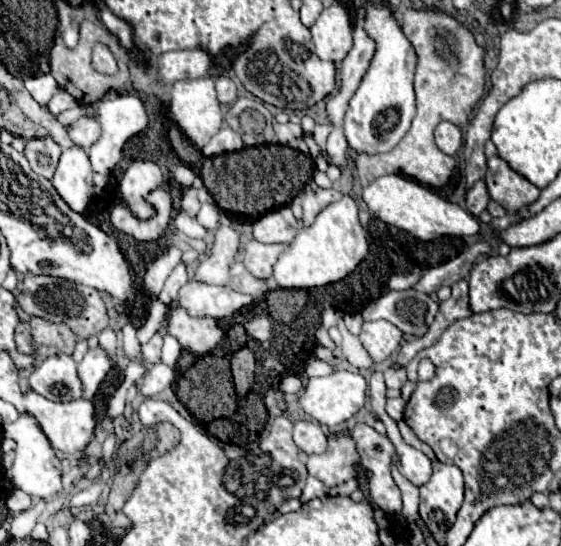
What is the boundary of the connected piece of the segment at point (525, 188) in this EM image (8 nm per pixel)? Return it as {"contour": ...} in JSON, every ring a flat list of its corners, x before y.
{"contour":[[499,155,487,159,485,183,491,199,497,201,507,213,515,213,539,197,539,189,511,169]]}

